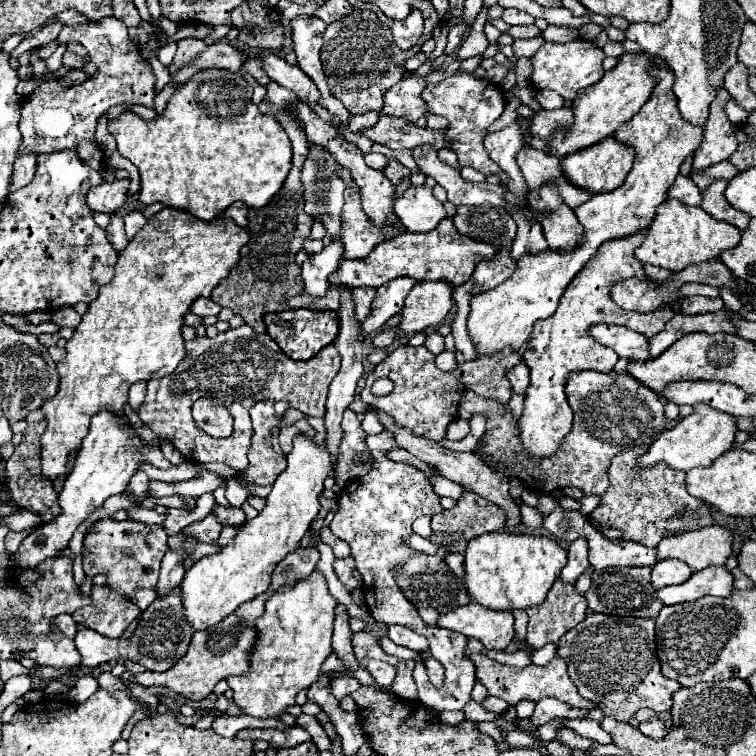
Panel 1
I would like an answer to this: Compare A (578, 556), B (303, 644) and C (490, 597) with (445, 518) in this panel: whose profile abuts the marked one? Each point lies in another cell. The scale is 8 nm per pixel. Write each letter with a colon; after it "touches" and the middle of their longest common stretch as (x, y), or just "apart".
A: apart
B: apart
C: touches (485, 533)

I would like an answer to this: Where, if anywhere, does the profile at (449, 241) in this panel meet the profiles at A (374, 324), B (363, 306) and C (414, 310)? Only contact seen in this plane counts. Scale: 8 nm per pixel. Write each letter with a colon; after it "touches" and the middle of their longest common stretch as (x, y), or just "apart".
A: touches (397, 277)
B: touches (364, 286)
C: touches (438, 280)

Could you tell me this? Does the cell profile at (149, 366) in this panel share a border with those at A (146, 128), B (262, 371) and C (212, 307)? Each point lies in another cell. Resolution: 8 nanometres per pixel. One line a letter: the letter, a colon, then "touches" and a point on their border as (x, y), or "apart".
A: touches (192, 214)
B: touches (175, 367)
C: touches (196, 298)

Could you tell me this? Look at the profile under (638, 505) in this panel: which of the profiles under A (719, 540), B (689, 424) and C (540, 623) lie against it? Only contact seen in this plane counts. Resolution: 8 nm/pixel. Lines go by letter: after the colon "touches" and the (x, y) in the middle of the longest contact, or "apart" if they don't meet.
A: touches (683, 533)
B: touches (656, 463)
C: apart

